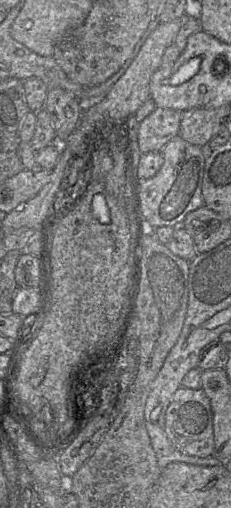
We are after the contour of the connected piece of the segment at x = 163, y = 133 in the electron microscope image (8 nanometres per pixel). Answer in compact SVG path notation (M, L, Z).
M156 108L138 129L138 146L142 154L161 152L175 136L179 136L181 113L168 108Z

